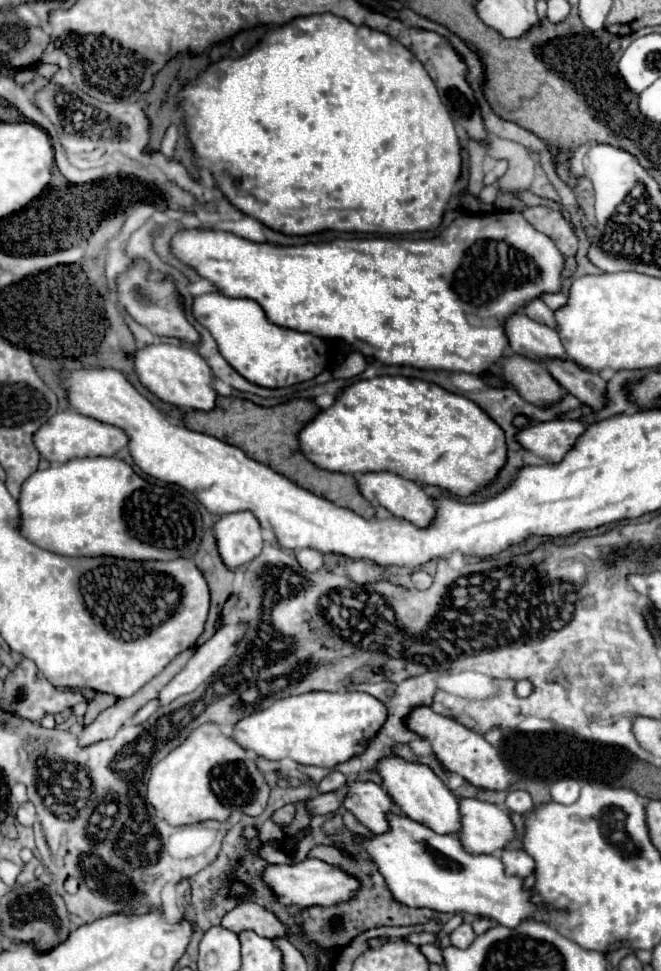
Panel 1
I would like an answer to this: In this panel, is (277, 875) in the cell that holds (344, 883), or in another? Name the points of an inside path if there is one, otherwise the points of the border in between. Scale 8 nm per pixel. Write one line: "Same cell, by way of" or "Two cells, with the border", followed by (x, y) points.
Same cell, by way of (278, 879)

